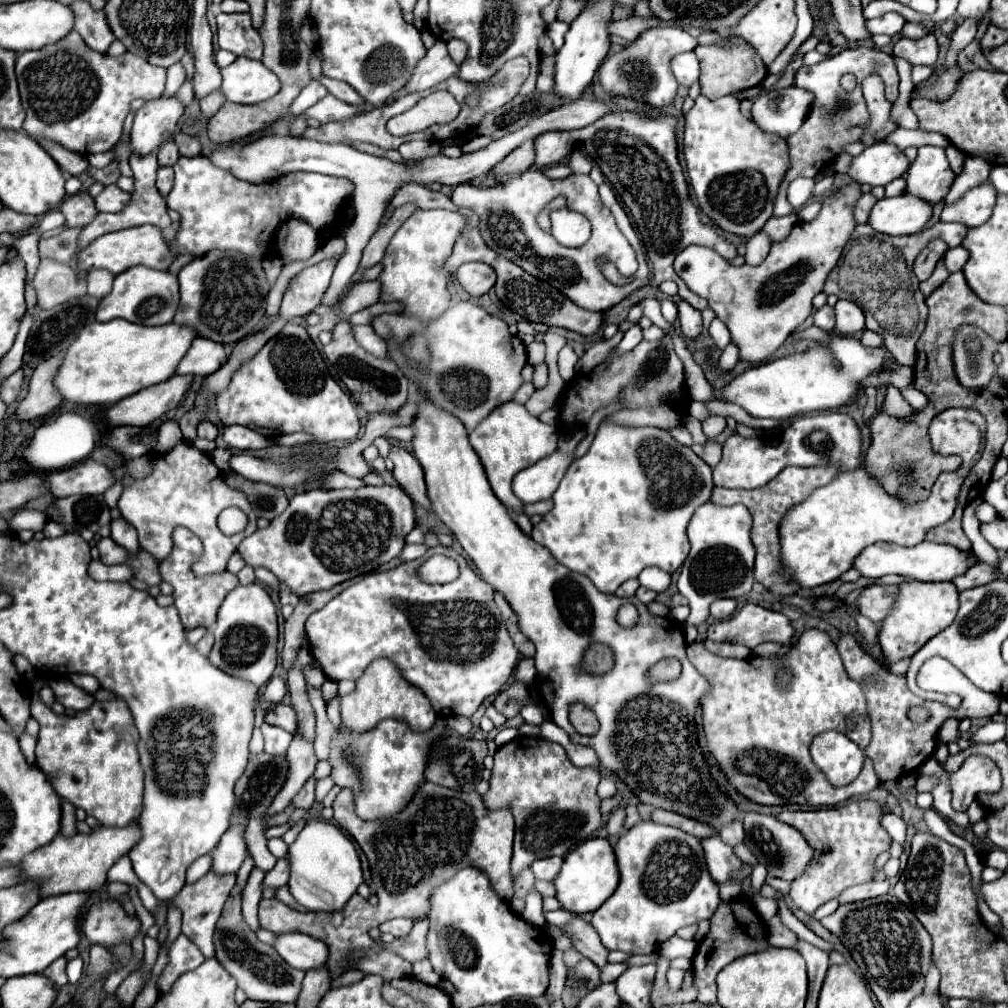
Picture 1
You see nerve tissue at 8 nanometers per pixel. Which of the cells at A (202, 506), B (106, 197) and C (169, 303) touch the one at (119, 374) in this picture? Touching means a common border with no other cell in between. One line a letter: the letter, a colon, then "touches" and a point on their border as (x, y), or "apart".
A: apart
B: apart
C: touches (134, 322)

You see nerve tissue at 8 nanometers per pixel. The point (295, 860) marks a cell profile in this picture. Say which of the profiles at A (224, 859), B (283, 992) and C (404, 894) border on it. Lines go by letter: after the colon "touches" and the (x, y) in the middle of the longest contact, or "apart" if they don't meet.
A: apart
B: apart
C: touches (334, 911)

